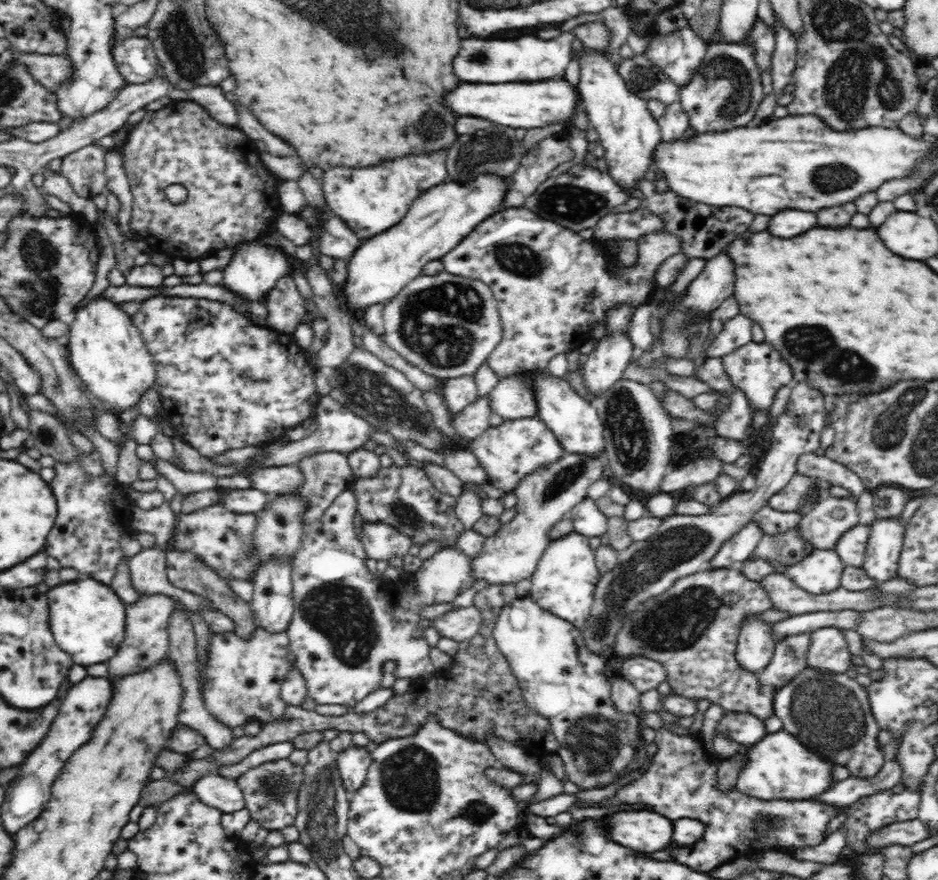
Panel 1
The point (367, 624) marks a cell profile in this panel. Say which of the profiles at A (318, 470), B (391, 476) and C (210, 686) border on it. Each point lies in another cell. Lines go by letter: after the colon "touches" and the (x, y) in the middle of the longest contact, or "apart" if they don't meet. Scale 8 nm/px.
A: touches (329, 505)
B: touches (355, 497)
C: touches (288, 645)

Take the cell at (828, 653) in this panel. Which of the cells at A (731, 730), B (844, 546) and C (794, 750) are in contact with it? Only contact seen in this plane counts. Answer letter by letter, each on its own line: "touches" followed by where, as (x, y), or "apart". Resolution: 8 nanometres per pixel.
A: apart
B: apart
C: apart

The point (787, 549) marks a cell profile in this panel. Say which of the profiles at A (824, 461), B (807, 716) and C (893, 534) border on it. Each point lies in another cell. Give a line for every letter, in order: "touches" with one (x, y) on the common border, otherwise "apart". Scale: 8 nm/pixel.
A: apart
B: apart
C: apart

